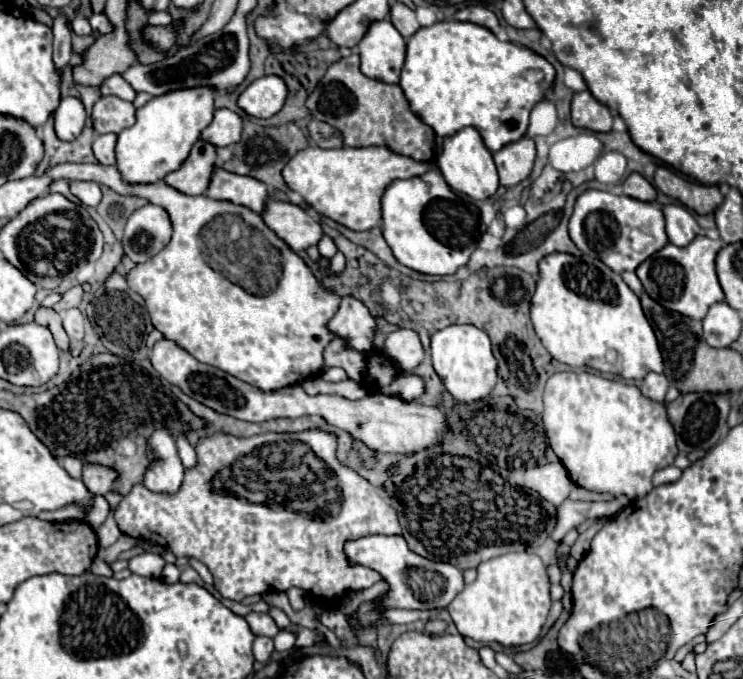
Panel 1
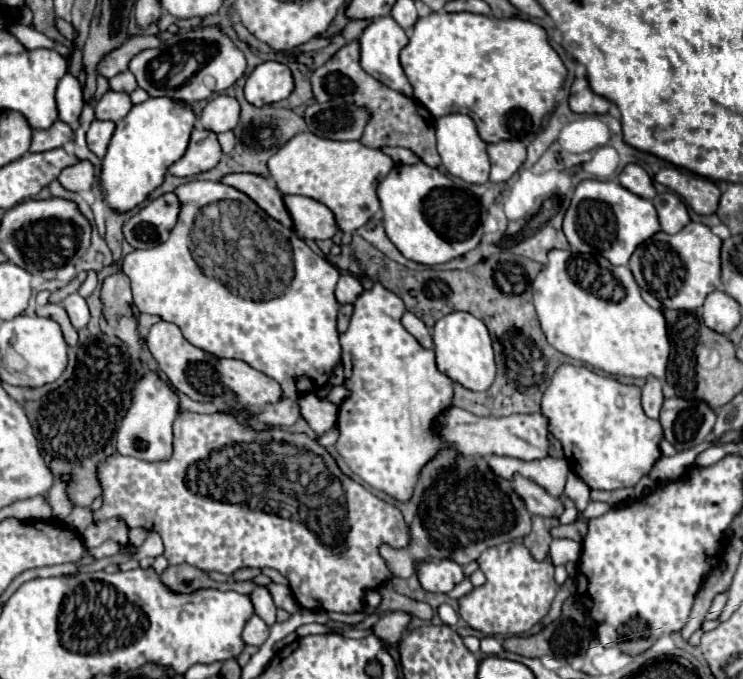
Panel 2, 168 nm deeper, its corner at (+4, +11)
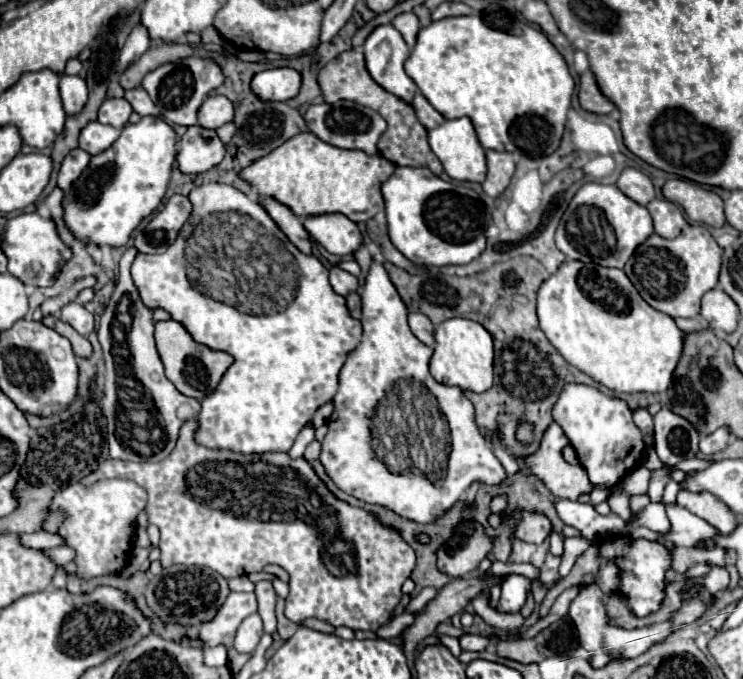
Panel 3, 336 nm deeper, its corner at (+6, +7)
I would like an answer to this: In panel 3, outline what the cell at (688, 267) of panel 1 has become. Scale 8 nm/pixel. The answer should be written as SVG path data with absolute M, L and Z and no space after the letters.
M690 225L676 239L664 239L656 233L650 235L638 245L624 271L650 307L670 317L696 317L700 313L702 295L718 285L720 259L722 249L708 229L702 225Z

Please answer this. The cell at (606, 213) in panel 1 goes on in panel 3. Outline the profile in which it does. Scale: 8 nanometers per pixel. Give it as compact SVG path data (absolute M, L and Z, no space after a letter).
M584 183L562 215L556 229L556 245L570 259L622 269L634 249L652 233L654 225L646 207L630 201L616 185Z

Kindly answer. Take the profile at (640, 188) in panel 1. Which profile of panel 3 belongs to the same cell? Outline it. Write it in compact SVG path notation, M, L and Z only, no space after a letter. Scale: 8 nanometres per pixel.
M626 167L620 173L616 185L618 185L618 189L624 195L628 195L630 199L634 199L640 205L648 205L654 199L654 185L652 185L652 181L644 173L640 173L640 171L632 169L632 167Z

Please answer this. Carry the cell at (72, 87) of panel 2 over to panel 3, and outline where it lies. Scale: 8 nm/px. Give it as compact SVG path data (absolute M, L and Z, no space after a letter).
M62 75L60 79L60 97L62 97L62 105L68 117L78 115L88 99L88 89L86 89L86 81L78 75L70 77L70 75Z

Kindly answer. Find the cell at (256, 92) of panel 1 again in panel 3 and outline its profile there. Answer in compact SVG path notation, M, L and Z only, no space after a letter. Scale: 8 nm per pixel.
M290 67L266 69L254 75L250 87L252 93L266 103L288 101L300 91L300 73Z

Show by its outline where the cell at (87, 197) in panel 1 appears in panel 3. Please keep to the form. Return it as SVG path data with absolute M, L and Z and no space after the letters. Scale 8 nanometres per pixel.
M74 149L74 153L68 153L62 161L62 167L58 171L58 187L68 193L72 183L82 175L82 171L88 167L90 155L82 149Z

